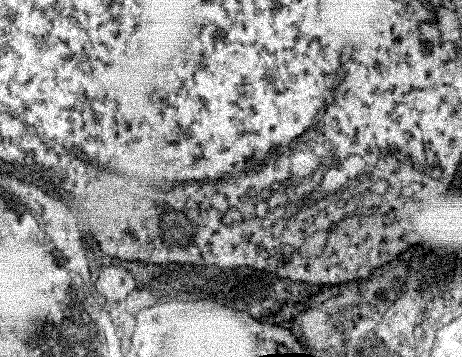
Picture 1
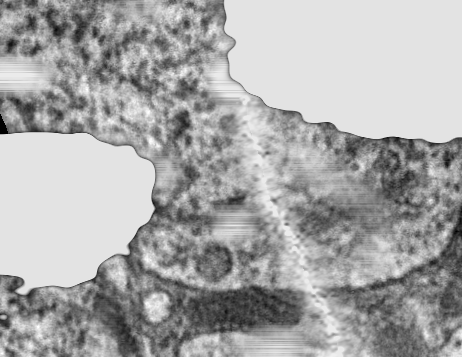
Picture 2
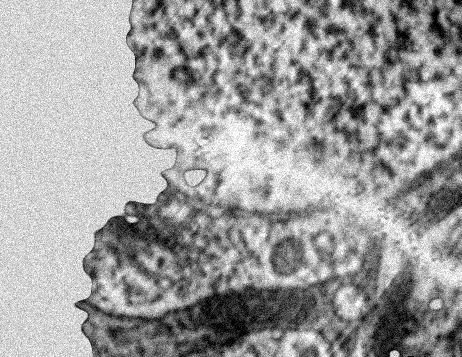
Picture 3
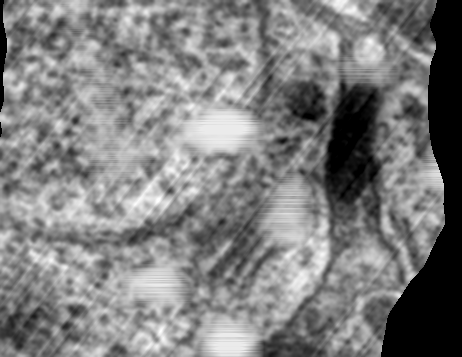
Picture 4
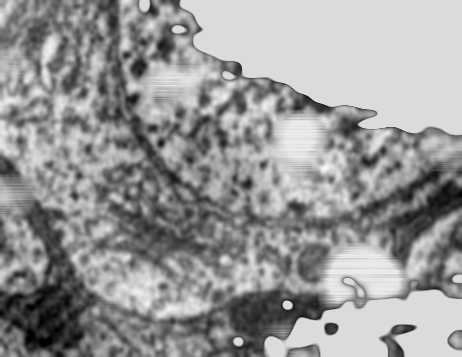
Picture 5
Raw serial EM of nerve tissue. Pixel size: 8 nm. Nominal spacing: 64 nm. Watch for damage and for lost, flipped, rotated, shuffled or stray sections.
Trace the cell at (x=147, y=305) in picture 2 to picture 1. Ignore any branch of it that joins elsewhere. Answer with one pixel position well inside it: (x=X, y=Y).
(x=115, y=284)

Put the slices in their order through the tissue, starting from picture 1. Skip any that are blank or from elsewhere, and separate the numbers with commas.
1, 4, 3, 5, 2

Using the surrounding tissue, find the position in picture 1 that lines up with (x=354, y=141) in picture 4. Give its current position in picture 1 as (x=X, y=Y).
(x=208, y=288)

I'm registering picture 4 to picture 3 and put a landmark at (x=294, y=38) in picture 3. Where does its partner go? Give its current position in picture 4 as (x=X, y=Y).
(x=83, y=60)

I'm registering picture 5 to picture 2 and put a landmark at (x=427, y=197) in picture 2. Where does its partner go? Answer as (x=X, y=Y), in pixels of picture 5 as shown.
(x=95, y=230)

